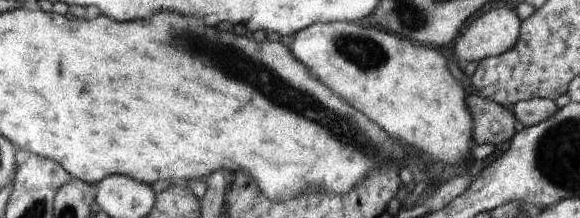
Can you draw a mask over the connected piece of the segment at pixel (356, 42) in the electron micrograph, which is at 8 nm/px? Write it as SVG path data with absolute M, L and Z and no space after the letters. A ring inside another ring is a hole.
M340 21L333 23L316 23L291 35L292 41L288 45L288 48L290 48L290 52L293 56L298 58L310 73L317 75L318 80L320 80L322 84L326 85L342 100L351 104L360 112L363 112L372 122L375 122L380 128L388 132L391 137L394 136L396 140L410 146L410 148L416 149L420 155L427 154L431 156L433 162L442 160L446 166L461 163L460 160L475 146L471 135L473 120L464 100L466 96L464 88L460 85L459 81L452 78L452 73L454 72L449 71L446 65L446 59L441 53L433 49L432 46L425 46L424 44L419 44L418 42L413 42L408 39L404 40L404 38L400 38L398 35L384 32L384 30L375 27L374 24L370 24L370 26L372 26L372 28L364 28L364 26L358 26L358 24L354 24L354 22Z

